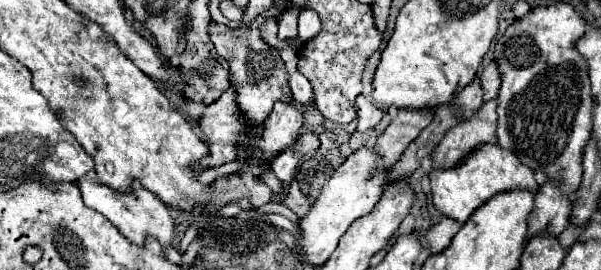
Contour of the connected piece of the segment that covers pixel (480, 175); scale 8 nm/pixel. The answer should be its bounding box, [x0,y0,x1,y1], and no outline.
[429,142,537,224]

